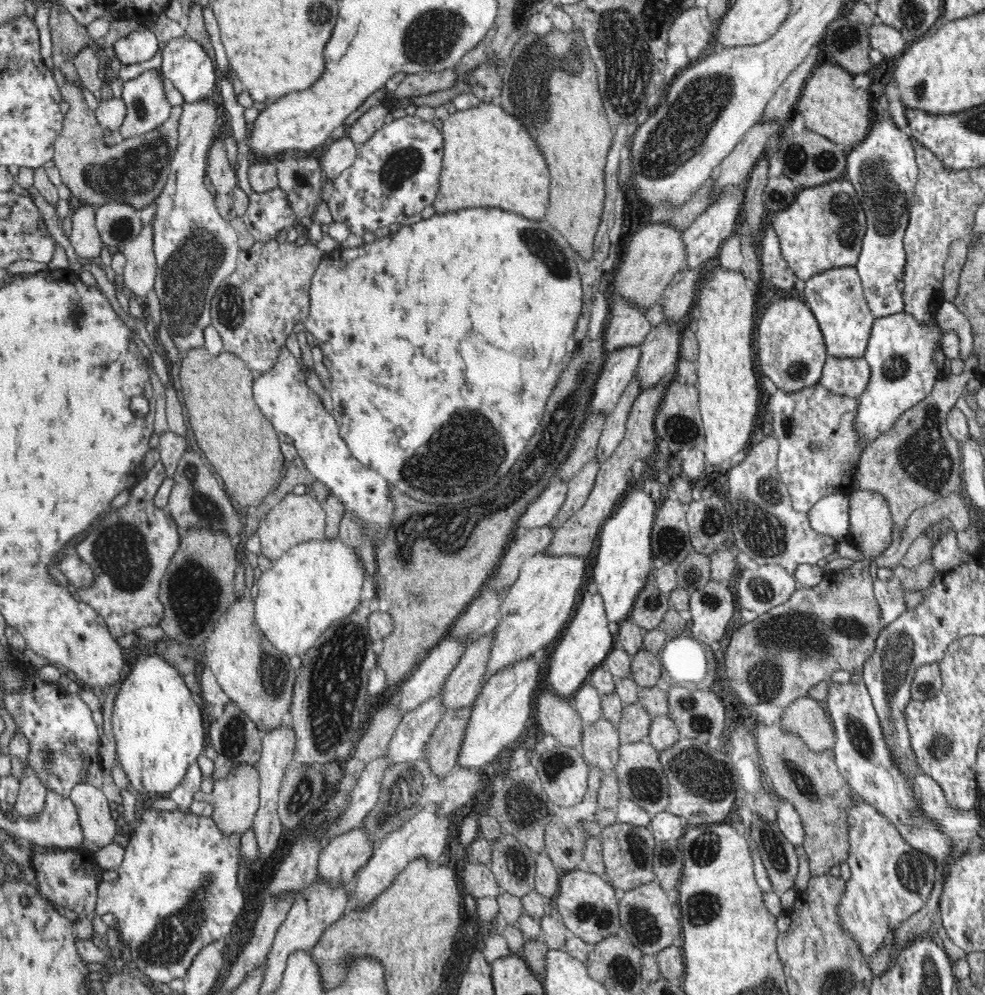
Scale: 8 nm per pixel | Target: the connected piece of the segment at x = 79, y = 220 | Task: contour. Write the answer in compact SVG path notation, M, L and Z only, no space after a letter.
M85 202L74 204L76 204L77 209L71 217L72 231L69 240L78 258L98 262L103 242L96 228L96 208L93 208L91 204L85 204Z

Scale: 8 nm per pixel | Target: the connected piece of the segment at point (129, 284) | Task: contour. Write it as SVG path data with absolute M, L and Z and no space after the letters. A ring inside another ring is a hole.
M151 223L143 227L132 242L126 242L122 252L126 257L121 279L123 288L130 295L146 296L154 286L157 272Z

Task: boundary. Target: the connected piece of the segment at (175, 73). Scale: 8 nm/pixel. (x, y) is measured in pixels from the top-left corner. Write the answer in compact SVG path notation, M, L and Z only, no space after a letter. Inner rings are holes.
M186 34L171 39L162 50L161 72L173 82L185 102L200 102L214 91L214 64L204 48Z

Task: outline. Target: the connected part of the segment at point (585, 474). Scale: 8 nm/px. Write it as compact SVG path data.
M592 459L578 472L574 479L568 482L568 494L564 498L562 508L554 514L554 518L546 525L554 528L560 527L584 506L586 498L590 496L590 492L594 488L601 466L602 462L598 462L598 459Z

